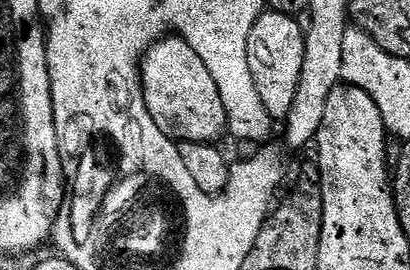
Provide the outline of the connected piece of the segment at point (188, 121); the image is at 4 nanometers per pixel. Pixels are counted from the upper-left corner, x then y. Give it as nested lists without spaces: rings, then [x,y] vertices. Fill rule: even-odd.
[[[167,34],[162,40],[156,40],[142,55],[139,76],[148,114],[164,135],[184,144],[215,144],[218,136],[227,132],[227,115],[223,109],[221,94],[217,94],[217,82],[213,82],[213,74],[209,74],[205,62],[197,58],[189,42],[174,34]]]

